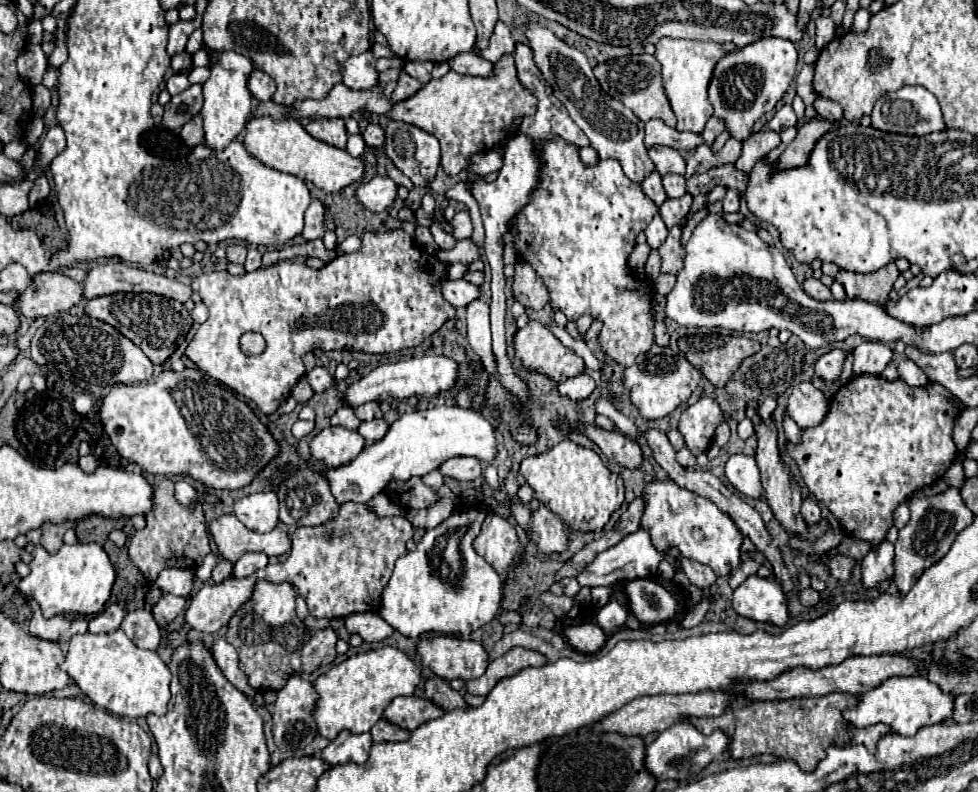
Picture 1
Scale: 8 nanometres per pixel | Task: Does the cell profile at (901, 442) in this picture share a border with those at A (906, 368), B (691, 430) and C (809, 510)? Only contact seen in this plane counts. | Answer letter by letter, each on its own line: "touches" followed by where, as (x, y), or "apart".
A: touches (912, 385)
B: apart
C: touches (815, 499)

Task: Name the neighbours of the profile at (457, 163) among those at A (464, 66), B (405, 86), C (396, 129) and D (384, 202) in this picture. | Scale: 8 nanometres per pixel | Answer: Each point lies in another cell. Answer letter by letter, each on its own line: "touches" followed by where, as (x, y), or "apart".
A: touches (473, 75)
B: touches (408, 97)
C: touches (423, 131)
D: apart

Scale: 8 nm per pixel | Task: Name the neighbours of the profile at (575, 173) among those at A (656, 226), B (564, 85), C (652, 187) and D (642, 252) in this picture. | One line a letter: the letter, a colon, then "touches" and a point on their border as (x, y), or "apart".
A: touches (650, 221)
B: touches (621, 169)
C: touches (647, 195)
D: touches (627, 259)

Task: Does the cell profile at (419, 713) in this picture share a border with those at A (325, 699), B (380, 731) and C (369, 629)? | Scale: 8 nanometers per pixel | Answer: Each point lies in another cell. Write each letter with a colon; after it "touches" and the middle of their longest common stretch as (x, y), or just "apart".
A: touches (393, 699)
B: touches (396, 725)
C: apart

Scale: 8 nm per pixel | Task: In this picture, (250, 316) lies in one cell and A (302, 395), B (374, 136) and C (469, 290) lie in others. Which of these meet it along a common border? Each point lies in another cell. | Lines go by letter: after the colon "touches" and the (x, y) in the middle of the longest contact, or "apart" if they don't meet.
A: touches (295, 385)
B: apart
C: touches (444, 297)

